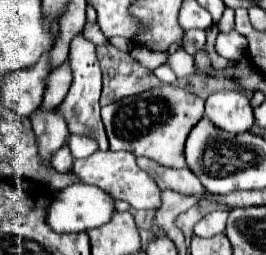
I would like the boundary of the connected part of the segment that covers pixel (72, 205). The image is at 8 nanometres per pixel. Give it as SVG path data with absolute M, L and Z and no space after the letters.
M73 184L61 190L49 206L47 224L55 232L83 232L103 226L115 214L115 200L97 186Z

